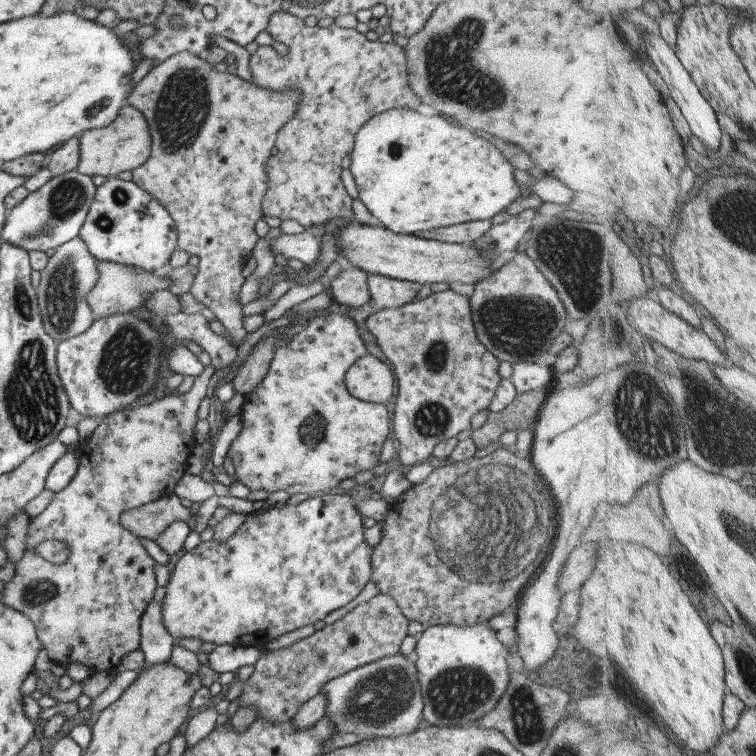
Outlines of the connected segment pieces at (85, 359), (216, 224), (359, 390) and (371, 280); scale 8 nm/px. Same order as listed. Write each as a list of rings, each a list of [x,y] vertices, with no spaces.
[[[121,313],[94,320],[83,334],[59,342],[56,346],[56,371],[69,406],[81,416],[89,416],[98,421],[144,395],[155,382],[159,364],[165,364],[167,349],[161,344],[159,334],[147,323],[128,313]]]
[[[185,51],[172,54],[167,60],[164,60],[161,64],[150,69],[146,75],[135,84],[126,98],[127,104],[135,107],[147,121],[151,141],[149,156],[143,164],[140,164],[131,171],[131,181],[153,196],[153,198],[169,213],[176,228],[176,248],[184,250],[189,256],[195,255],[199,258],[197,266],[198,271],[195,273],[195,278],[193,279],[188,292],[197,302],[201,302],[207,310],[211,310],[215,318],[224,326],[226,339],[235,348],[245,340],[244,336],[246,334],[241,325],[242,306],[235,302],[235,300],[237,300],[239,287],[244,281],[239,268],[239,258],[242,256],[249,256],[251,254],[251,249],[255,246],[255,242],[257,242],[258,239],[253,231],[253,224],[257,222],[259,217],[263,216],[260,209],[260,202],[265,187],[267,187],[264,164],[269,158],[269,150],[271,150],[271,147],[275,142],[277,131],[298,109],[298,103],[301,98],[302,96],[298,93],[297,87],[287,87],[286,89],[277,89],[276,91],[273,90],[273,88],[258,87],[253,83],[241,80],[235,74],[228,74],[226,70],[224,72],[216,72],[210,64],[207,64],[207,62],[203,60],[202,56],[196,57]]]
[[[367,352],[347,367],[343,380],[347,392],[360,401],[384,405],[393,394],[391,370]]]
[[[366,273],[370,301],[375,308],[394,309],[415,300],[419,283]]]

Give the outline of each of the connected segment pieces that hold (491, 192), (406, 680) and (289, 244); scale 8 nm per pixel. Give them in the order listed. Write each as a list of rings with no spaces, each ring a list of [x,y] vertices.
[[[391,109],[372,116],[365,124],[362,124],[353,136],[353,144],[348,152],[349,155],[349,172],[353,177],[353,182],[357,188],[358,200],[367,208],[369,214],[375,223],[388,228],[394,233],[404,235],[417,235],[433,231],[434,229],[458,225],[471,221],[489,220],[495,214],[499,214],[501,210],[506,210],[507,206],[517,198],[517,196],[525,196],[527,192],[521,191],[515,185],[515,179],[512,176],[513,168],[510,163],[497,150],[496,146],[491,146],[489,142],[485,142],[482,138],[477,138],[475,134],[471,134],[468,129],[461,128],[449,124],[439,116],[426,117],[415,111],[407,109]]]
[[[397,651],[326,682],[320,694],[324,696],[326,706],[324,716],[334,730],[359,734],[367,739],[395,738],[415,731],[421,722],[423,702],[414,662]]]
[[[305,230],[295,234],[279,233],[277,238],[268,240],[268,247],[274,256],[296,258],[306,267],[319,256],[320,240]]]

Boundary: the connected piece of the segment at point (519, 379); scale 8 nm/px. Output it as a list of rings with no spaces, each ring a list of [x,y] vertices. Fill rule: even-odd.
[[[516,362],[512,364],[510,381],[517,394],[530,390],[543,389],[549,380],[555,378],[550,368],[538,366],[536,363]]]

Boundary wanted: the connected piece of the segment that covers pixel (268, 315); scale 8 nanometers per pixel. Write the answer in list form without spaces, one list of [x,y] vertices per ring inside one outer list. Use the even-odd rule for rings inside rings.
[[[315,281],[313,284],[295,284],[281,295],[271,306],[263,313],[263,324],[277,320],[293,305],[298,304],[308,298],[324,292],[326,287],[320,282]]]

